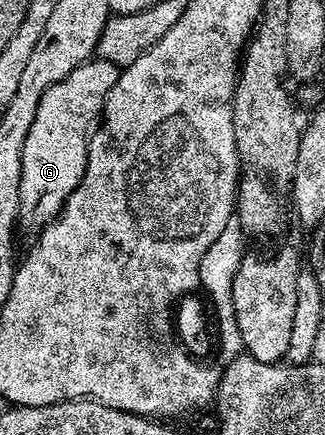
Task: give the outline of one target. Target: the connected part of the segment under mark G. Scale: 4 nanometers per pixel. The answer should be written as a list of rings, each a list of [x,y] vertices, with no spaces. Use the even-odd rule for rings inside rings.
[[[91,58],[40,97],[36,119],[24,141],[20,177],[21,210],[30,211],[38,225],[52,223],[58,218],[67,197],[84,177],[86,145],[92,128],[99,122],[108,93],[112,85],[116,85],[119,70],[110,61]]]

